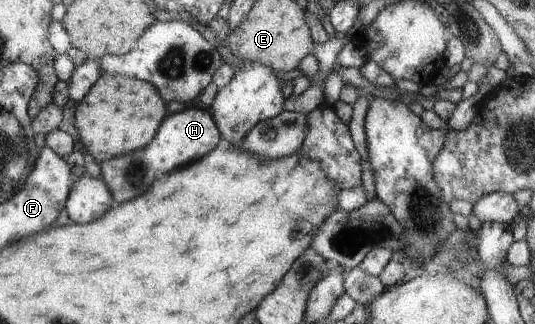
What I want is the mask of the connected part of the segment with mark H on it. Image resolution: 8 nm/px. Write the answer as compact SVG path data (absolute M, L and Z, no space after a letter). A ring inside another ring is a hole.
M186 108L167 116L150 145L136 152L101 162L100 178L107 183L117 203L126 202L144 194L156 180L156 176L206 157L219 146L221 140L219 127L213 116L210 116L210 112L200 108Z

